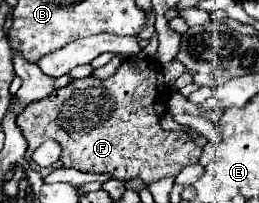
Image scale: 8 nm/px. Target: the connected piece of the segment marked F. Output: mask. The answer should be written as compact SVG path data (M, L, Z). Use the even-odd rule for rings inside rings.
M151 58L135 64L125 60L107 80L89 76L53 90L53 94L33 102L17 116L17 124L29 142L25 152L27 162L41 176L47 176L55 168L75 168L109 174L117 180L141 178L147 186L161 178L177 178L185 166L199 160L201 148L185 132L169 132L159 126L161 114L167 110L167 100L161 98L161 86L161 68ZM45 140L55 140L63 148L61 158L51 168L41 168L31 158Z

